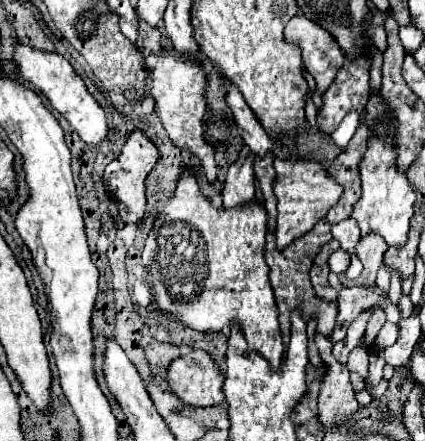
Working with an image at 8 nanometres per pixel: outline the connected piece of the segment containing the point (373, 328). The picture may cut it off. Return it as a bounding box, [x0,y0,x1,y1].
[358,306,386,348]

